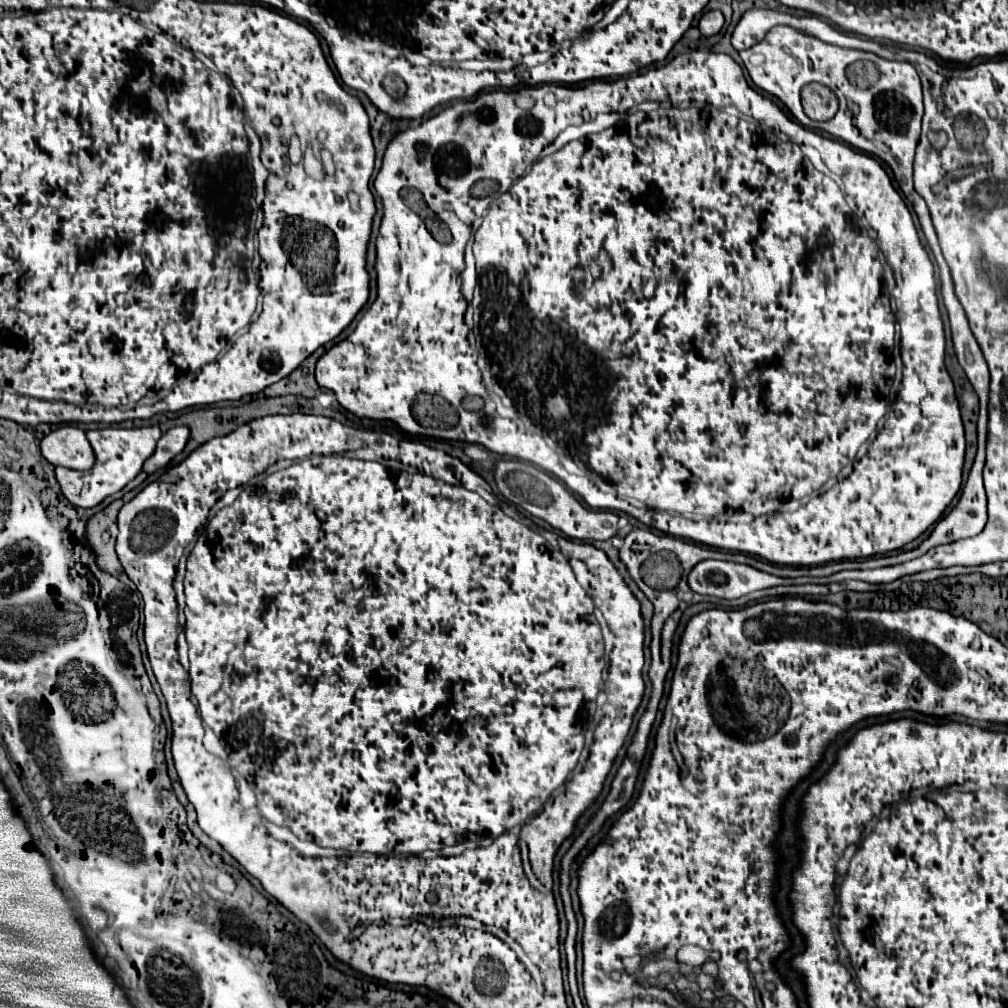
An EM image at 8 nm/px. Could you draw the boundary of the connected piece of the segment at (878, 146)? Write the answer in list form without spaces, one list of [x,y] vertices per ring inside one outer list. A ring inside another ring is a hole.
[[[775,26],[767,32],[767,36],[751,46],[749,50],[739,52],[753,84],[775,98],[779,98],[789,112],[795,116],[795,120],[811,130],[823,130],[845,144],[871,154],[875,158],[881,158],[895,176],[895,182],[899,184],[901,192],[907,196],[907,200],[913,204],[913,210],[919,218],[921,230],[927,238],[927,244],[935,256],[935,262],[939,266],[939,278],[941,278],[941,296],[943,304],[949,314],[949,324],[951,324],[951,338],[955,346],[957,360],[961,368],[967,374],[967,380],[971,382],[973,390],[979,396],[979,420],[977,420],[977,456],[973,462],[973,468],[969,472],[969,478],[961,490],[959,504],[933,528],[929,538],[915,550],[911,552],[899,552],[891,556],[879,556],[879,558],[865,558],[865,560],[843,560],[843,562],[831,562],[825,566],[809,566],[803,568],[803,576],[829,576],[839,570],[847,568],[881,568],[881,566],[891,566],[891,564],[901,564],[905,560],[913,560],[927,550],[939,546],[939,544],[949,544],[949,532],[953,532],[953,524],[971,524],[971,522],[987,522],[987,498],[985,498],[985,488],[983,488],[983,464],[985,464],[985,438],[987,438],[987,404],[989,404],[989,370],[985,364],[985,358],[979,350],[977,340],[971,334],[969,322],[965,318],[965,312],[961,310],[961,304],[953,292],[953,282],[949,274],[949,266],[941,254],[939,240],[927,210],[925,200],[915,192],[913,188],[913,156],[915,156],[915,146],[919,142],[919,132],[921,132],[921,116],[923,116],[923,98],[921,98],[921,82],[917,70],[909,62],[897,62],[897,60],[885,60],[873,52],[861,52],[853,48],[841,48],[835,44],[821,42],[815,36],[803,34],[799,30],[793,30],[791,26]],[[809,82],[821,82],[827,88],[831,88],[837,98],[839,98],[839,112],[827,120],[827,122],[815,122],[805,116],[803,106],[801,106],[801,88]]]

